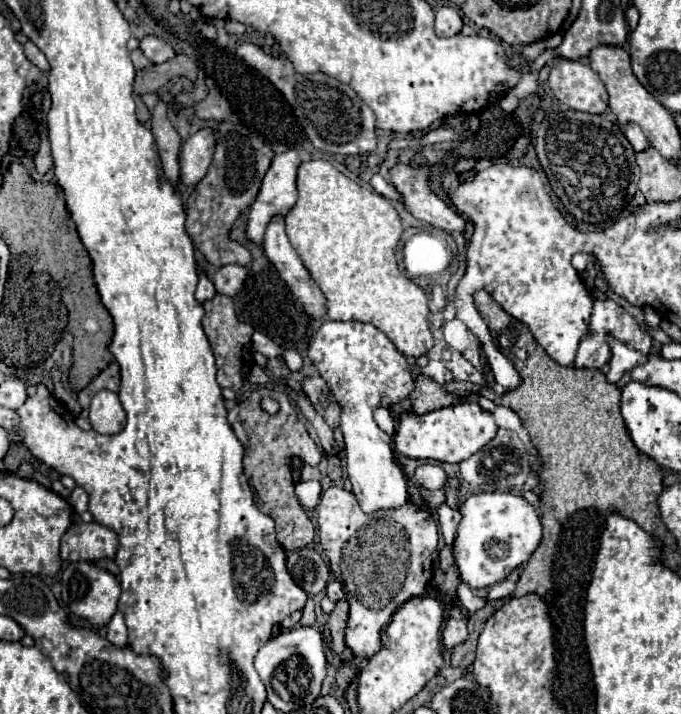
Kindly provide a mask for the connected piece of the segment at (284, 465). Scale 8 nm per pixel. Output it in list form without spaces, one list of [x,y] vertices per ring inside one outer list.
[[[267,388],[255,390],[247,400],[239,402],[233,406],[227,414],[227,420],[245,446],[245,456],[243,456],[243,468],[249,484],[253,486],[255,502],[261,512],[271,516],[275,520],[277,528],[277,540],[285,550],[301,550],[313,542],[315,536],[315,526],[311,524],[309,516],[301,508],[297,496],[295,496],[295,484],[291,478],[289,470],[289,458],[291,456],[303,456],[305,464],[319,464],[323,460],[323,452],[311,438],[305,422],[301,420],[301,434],[299,434],[299,414],[293,410],[287,394],[281,392],[281,414],[269,416],[267,412],[261,410],[259,402],[261,398],[269,396]]]

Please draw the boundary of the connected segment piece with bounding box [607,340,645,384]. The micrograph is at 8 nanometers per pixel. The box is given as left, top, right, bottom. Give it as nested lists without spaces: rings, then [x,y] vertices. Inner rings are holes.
[[[609,340],[609,346],[611,346],[611,352],[613,352],[613,358],[609,362],[609,372],[607,372],[607,380],[611,384],[615,384],[627,370],[629,370],[629,364],[635,364],[635,362],[645,362],[645,356],[637,350],[631,350],[631,348],[625,348],[623,344],[613,344],[613,340]]]

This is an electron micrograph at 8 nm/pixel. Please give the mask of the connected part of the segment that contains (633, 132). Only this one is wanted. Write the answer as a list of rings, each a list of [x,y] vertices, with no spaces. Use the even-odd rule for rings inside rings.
[[[621,124],[621,130],[623,130],[625,138],[631,142],[635,152],[641,152],[641,150],[645,150],[649,146],[649,140],[645,138],[643,130],[637,124]]]

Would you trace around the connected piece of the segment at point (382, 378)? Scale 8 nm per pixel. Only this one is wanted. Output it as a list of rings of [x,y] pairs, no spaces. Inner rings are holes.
[[[325,320],[309,346],[309,358],[341,404],[347,472],[361,510],[377,512],[403,508],[407,502],[407,480],[397,466],[393,438],[375,424],[373,408],[389,408],[413,390],[411,368],[405,356],[373,324]]]

